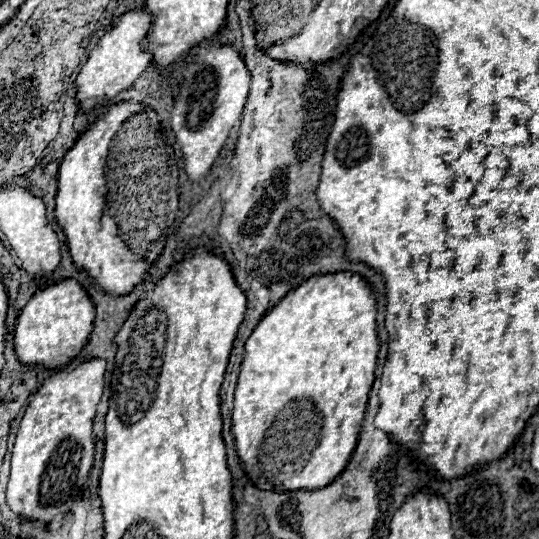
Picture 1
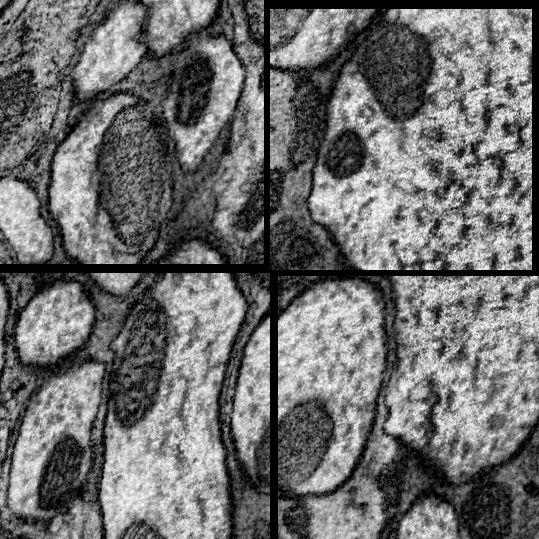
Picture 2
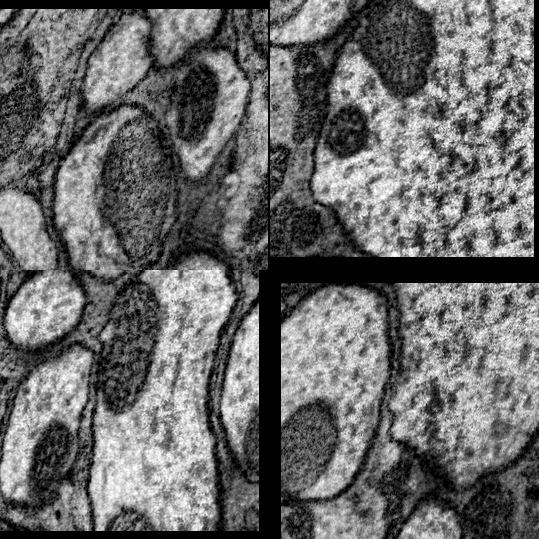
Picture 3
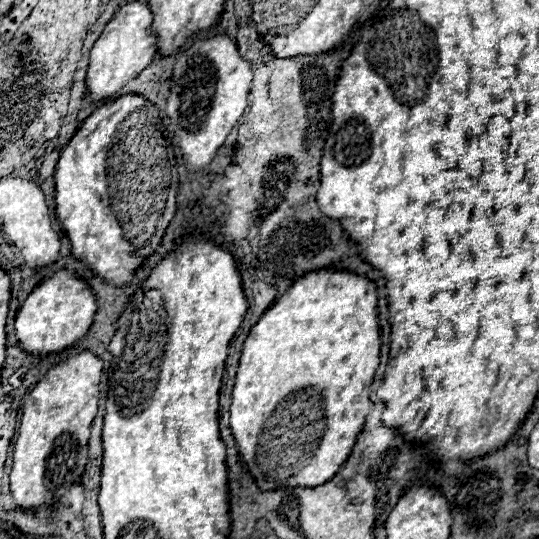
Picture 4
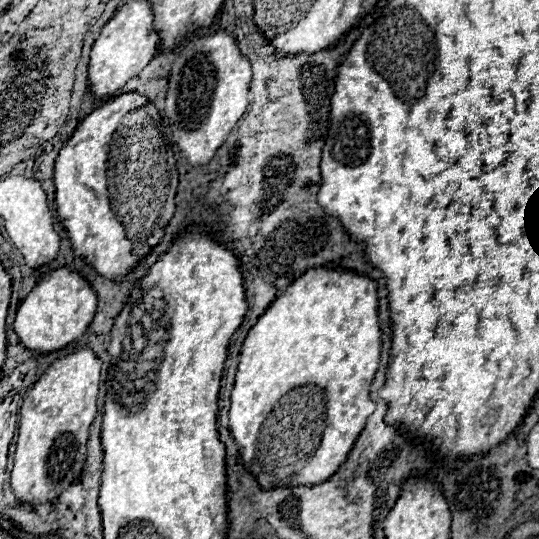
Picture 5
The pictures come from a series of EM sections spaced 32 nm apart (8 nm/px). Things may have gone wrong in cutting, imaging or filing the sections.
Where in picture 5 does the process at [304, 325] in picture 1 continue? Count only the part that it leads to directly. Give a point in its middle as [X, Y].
[300, 397]

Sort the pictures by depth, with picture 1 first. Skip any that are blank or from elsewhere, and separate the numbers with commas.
1, 2, 3, 4, 5

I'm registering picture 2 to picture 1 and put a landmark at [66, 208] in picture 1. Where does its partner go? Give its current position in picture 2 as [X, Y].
[60, 202]

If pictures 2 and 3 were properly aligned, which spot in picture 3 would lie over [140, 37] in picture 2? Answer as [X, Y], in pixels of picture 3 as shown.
[144, 52]

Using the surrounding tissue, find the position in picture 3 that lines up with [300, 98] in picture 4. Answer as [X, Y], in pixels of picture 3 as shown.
[294, 85]

